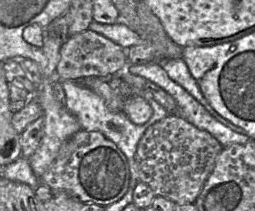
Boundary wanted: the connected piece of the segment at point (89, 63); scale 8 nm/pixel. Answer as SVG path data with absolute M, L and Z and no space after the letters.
M89 28L73 35L61 46L57 74L60 82L90 77L112 79L113 75L128 65L127 49Z

